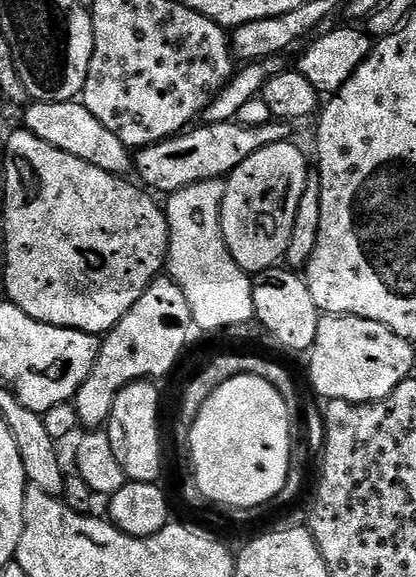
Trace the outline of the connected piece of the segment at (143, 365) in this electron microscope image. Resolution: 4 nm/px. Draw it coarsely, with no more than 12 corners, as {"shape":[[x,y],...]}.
{"shape":[[158,275],[104,334],[71,402],[86,430],[109,420],[117,392],[167,376],[191,303]]}

